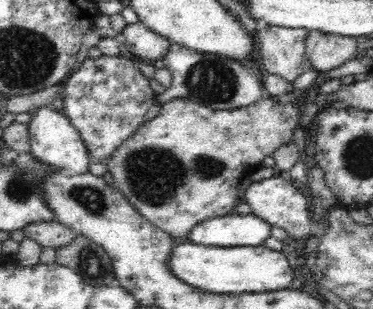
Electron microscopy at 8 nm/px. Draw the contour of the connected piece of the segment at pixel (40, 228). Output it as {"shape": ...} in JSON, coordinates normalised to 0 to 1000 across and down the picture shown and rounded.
{"shape":[[[153,718],[86,722],[62,741],[72,770],[94,777],[115,803],[158,806],[188,790],[206,757]]]}

